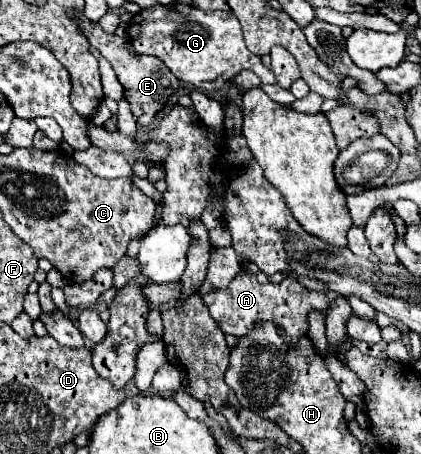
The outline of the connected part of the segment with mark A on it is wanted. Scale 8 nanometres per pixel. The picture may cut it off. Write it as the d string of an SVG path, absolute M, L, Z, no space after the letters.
M238 273L236 279L230 281L230 285L222 291L210 291L202 295L206 307L210 309L212 319L218 323L218 327L234 337L246 335L256 321L274 321L276 325L284 325L284 335L290 345L300 339L308 331L308 311L318 309L322 313L328 311L328 299L322 291L308 291L304 289L294 277L284 279L280 285L272 283L260 283L256 275Z

